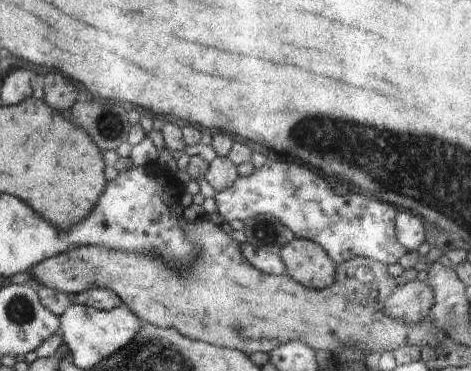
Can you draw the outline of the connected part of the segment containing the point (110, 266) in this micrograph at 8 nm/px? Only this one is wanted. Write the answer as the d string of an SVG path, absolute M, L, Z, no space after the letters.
M205 216L197 219L193 223L184 221L182 228L184 229L186 236L195 245L201 245L201 253L199 253L199 259L197 259L197 265L193 267L193 271L185 271L185 273L171 271L171 269L169 269L162 260L153 258L152 256L147 256L146 254L124 252L101 246L77 246L71 248L69 251L56 255L55 257L47 258L45 261L39 262L37 266L34 266L33 269L28 272L29 275L31 275L32 280L36 281L41 286L62 291L63 293L69 295L77 295L78 293L90 290L91 288L107 288L108 290L113 291L113 293L116 293L122 299L123 305L127 306L137 317L141 318L143 323L153 323L153 325L159 325L159 327L173 327L173 329L177 329L181 335L187 335L187 337L191 337L191 339L204 341L224 348L243 351L243 353L248 355L255 353L255 351L265 351L265 353L270 352L277 346L286 344L288 339L299 340L301 343L308 345L316 352L323 350L325 353L329 353L333 351L333 349L339 349L339 347L349 349L355 347L355 345L357 345L355 333L359 333L359 335L373 335L373 337L369 337L369 339L373 339L373 345L371 345L373 349L387 347L387 335L399 335L399 337L405 337L405 331L407 331L407 325L405 325L405 322L393 319L391 316L388 316L384 310L384 302L389 299L389 296L396 290L396 287L400 282L387 272L387 266L383 265L381 262L375 261L371 258L364 258L363 256L351 257L347 261L341 262L337 265L335 281L329 287L316 290L306 288L304 285L301 285L292 277L285 274L274 276L257 271L257 269L253 269L253 266L249 265L249 263L247 263L247 259L241 255L239 243L233 240L231 235L221 230L220 225L213 224L209 219L206 219Z

